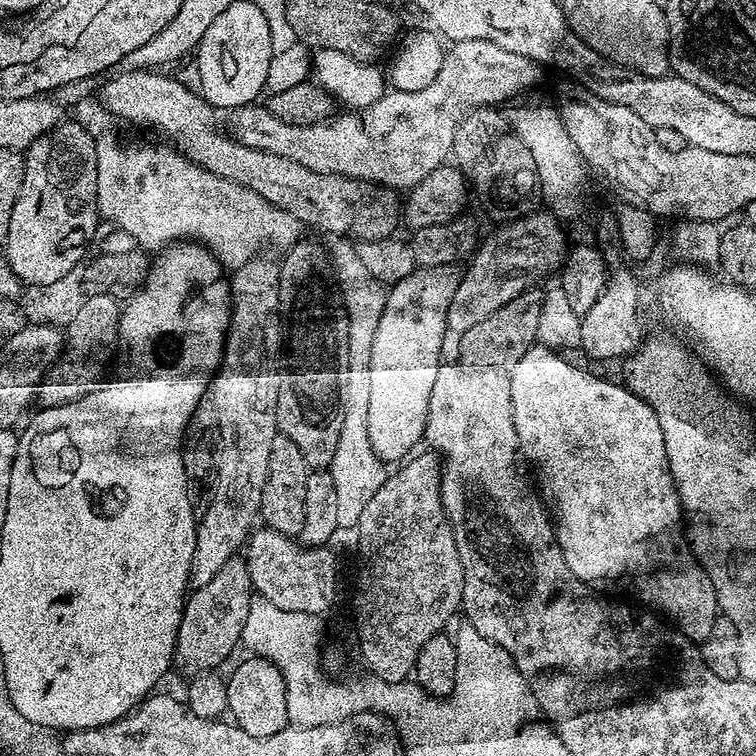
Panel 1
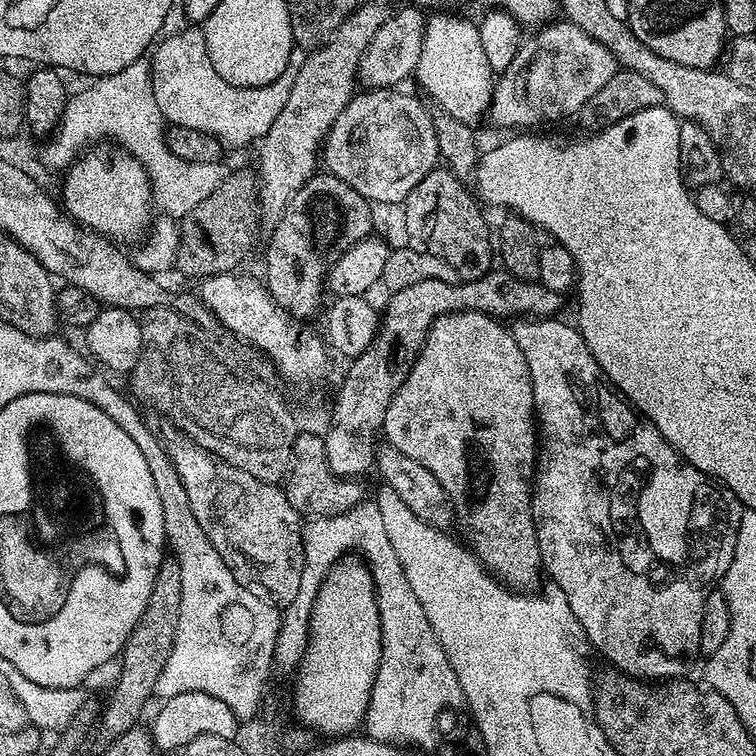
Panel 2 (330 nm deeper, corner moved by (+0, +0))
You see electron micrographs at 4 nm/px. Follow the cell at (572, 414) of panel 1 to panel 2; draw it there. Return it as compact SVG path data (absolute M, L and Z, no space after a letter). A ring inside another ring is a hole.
M520 318L515 321L516 325L511 325L510 331L514 342L518 342L518 350L522 350L522 358L526 358L526 366L530 370L530 382L534 390L534 406L536 407L536 422L538 425L538 459L534 469L534 483L532 486L532 517L534 518L534 526L538 534L538 546L540 547L540 563L543 571L546 573L547 579L551 583L556 584L562 590L562 594L566 594L566 602L572 611L572 619L578 625L584 627L584 636L609 660L611 667L617 672L623 672L626 676L631 676L641 682L667 682L677 678L684 678L689 675L688 667L695 662L696 656L701 655L700 651L700 635L702 634L702 613L703 607L706 604L706 598L715 587L715 580L724 574L733 560L734 542L737 541L737 530L740 525L743 505L737 499L735 494L725 487L719 481L713 480L712 477L705 475L693 466L689 460L683 460L678 454L678 450L674 450L674 446L670 446L670 442L666 442L666 438L662 438L662 434L647 420L645 416L641 416L615 388L608 382L604 371L598 366L598 362L590 354L590 350L586 346L586 342L582 338L579 327L568 324L563 324L560 318Z

